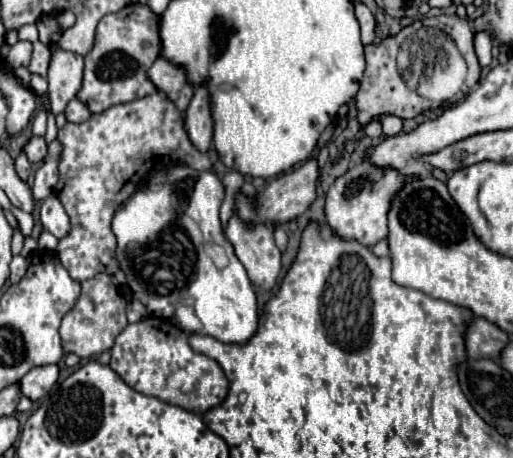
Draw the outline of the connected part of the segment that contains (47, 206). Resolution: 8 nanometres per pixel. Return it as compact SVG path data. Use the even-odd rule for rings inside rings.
M49 196L41 204L41 226L55 238L63 238L69 232L69 216L57 196Z

